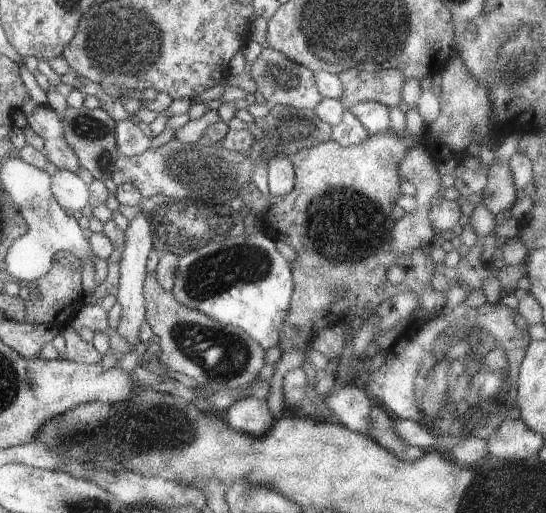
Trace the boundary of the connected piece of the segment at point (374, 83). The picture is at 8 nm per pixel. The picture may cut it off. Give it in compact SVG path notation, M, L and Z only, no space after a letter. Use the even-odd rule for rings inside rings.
M352 68L338 76L343 87L340 100L346 108L360 102L377 101L390 110L402 102L400 92L403 92L406 78L399 69L369 72Z

